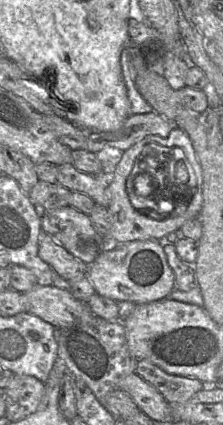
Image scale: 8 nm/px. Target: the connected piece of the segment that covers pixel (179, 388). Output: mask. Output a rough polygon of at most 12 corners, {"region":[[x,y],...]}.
{"region":[[147,360],[136,373],[172,406],[188,401],[206,385],[168,374]]}

